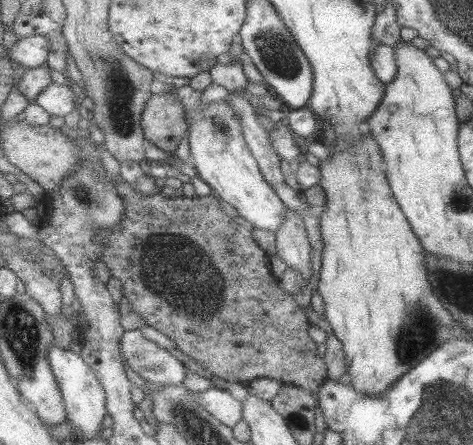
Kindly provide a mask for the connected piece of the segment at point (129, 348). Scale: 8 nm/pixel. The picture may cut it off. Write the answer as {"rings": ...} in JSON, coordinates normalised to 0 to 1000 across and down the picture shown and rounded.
{"rings":[[[294,739],[264,744],[256,787],[268,818],[300,852],[330,865],[389,863],[393,822],[355,784],[313,764]]]}

